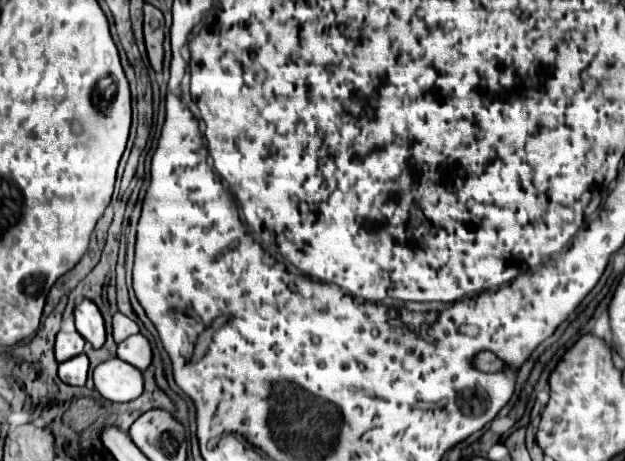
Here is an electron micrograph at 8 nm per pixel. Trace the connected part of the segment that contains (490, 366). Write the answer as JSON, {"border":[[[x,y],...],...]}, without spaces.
{"border":[[[483,352],[475,358],[475,366],[483,372],[495,372],[495,370],[501,370],[503,368],[503,362],[499,362],[499,358],[495,358],[495,354],[491,352]]]}

